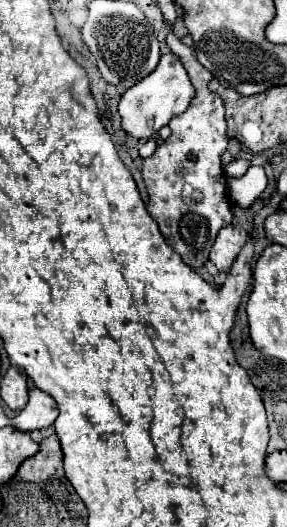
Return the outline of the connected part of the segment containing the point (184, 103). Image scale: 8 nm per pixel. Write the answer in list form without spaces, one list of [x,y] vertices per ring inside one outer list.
[[[173,52],[161,54],[161,60],[159,60],[155,72],[151,72],[151,76],[147,76],[145,80],[141,80],[139,84],[135,84],[133,88],[129,88],[123,94],[123,98],[119,102],[121,124],[129,136],[133,136],[137,140],[147,140],[159,128],[167,126],[173,116],[185,112],[185,108],[189,108],[193,98],[195,98],[195,88],[189,80],[187,70],[183,68],[183,62],[179,60],[179,56],[175,56]]]

